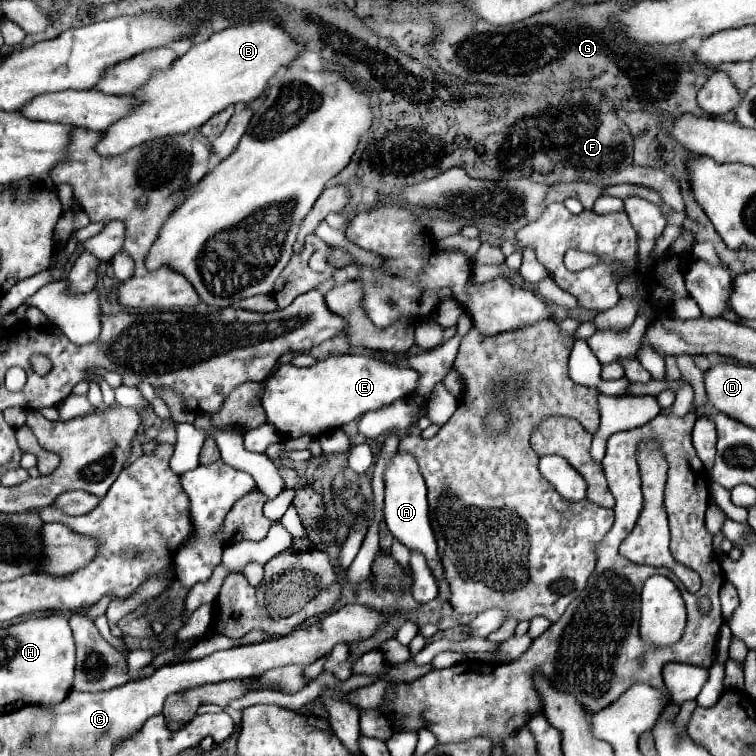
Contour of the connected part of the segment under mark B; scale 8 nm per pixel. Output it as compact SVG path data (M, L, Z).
M256 20L216 32L206 42L194 44L168 70L154 72L150 82L134 94L140 100L136 110L112 124L96 150L104 156L114 156L154 138L186 134L200 128L224 108L240 102L248 104L262 96L270 78L294 62L302 50L304 44L298 44L272 20Z

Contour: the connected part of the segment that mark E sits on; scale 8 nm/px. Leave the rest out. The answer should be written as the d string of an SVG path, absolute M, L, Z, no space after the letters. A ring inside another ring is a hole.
M360 354L328 356L308 368L280 364L264 382L266 390L262 396L262 406L268 414L268 422L274 424L282 436L300 438L308 434L318 438L324 432L346 426L366 412L410 396L416 382L418 372L408 366L396 366Z

